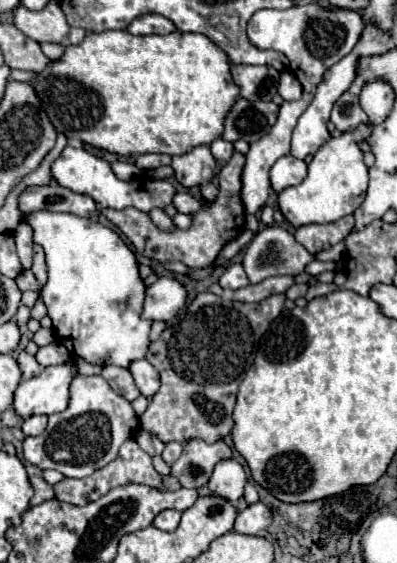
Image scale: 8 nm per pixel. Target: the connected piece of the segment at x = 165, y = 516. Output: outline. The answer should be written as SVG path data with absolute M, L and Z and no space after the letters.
M162 510L162 512L154 518L152 524L154 524L158 530L172 532L172 530L178 526L180 516L182 516L182 512L178 512L178 510Z

